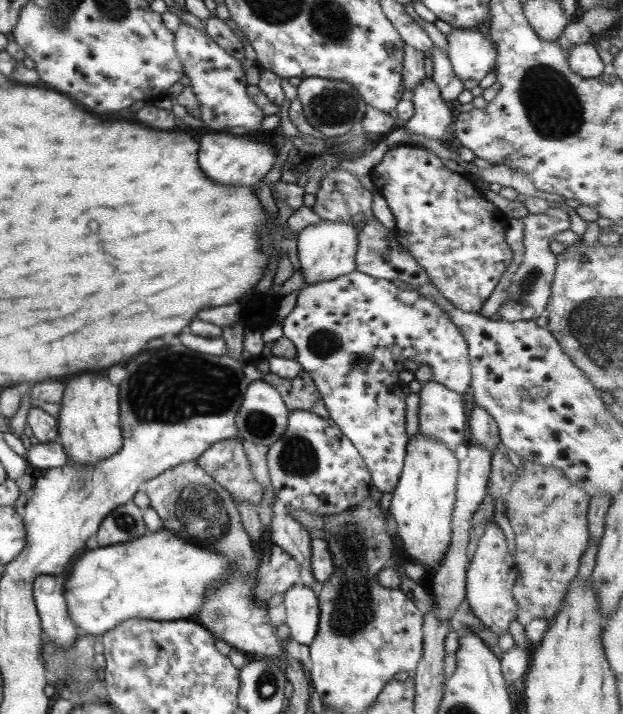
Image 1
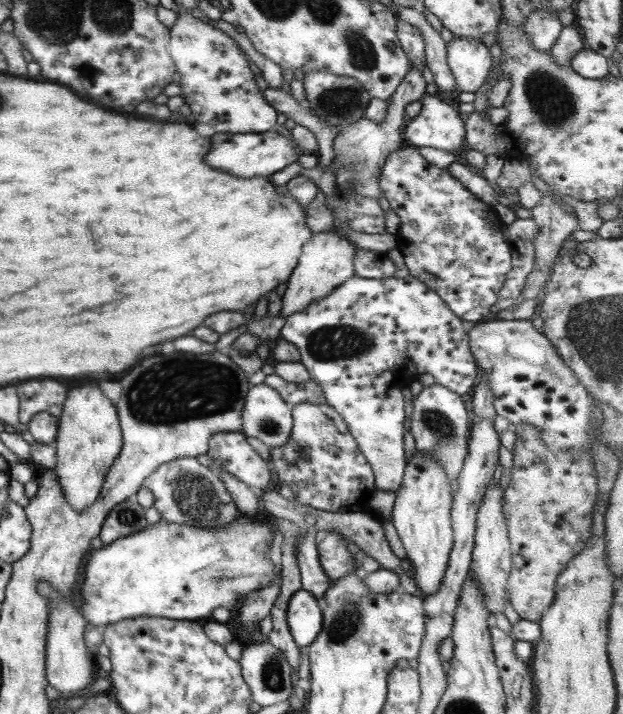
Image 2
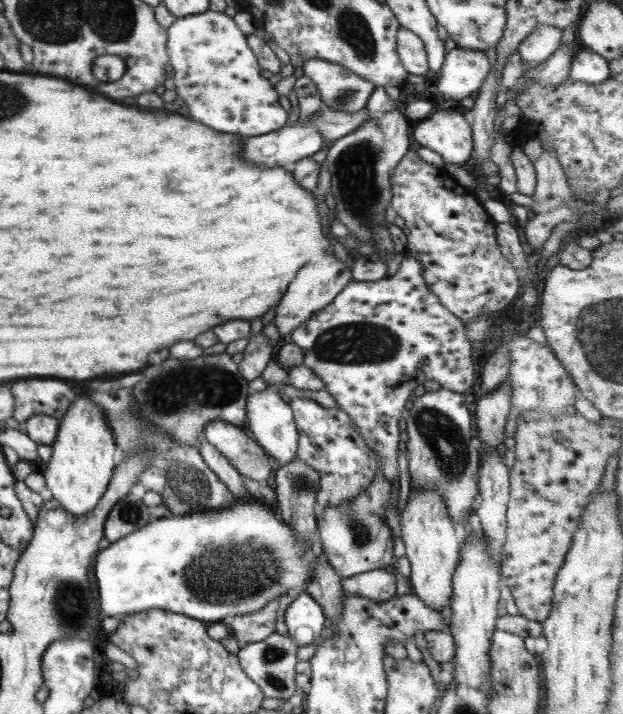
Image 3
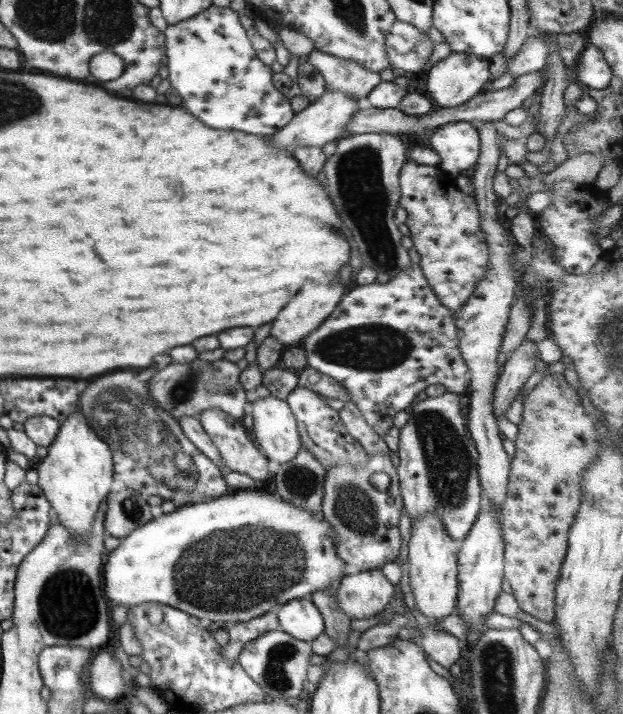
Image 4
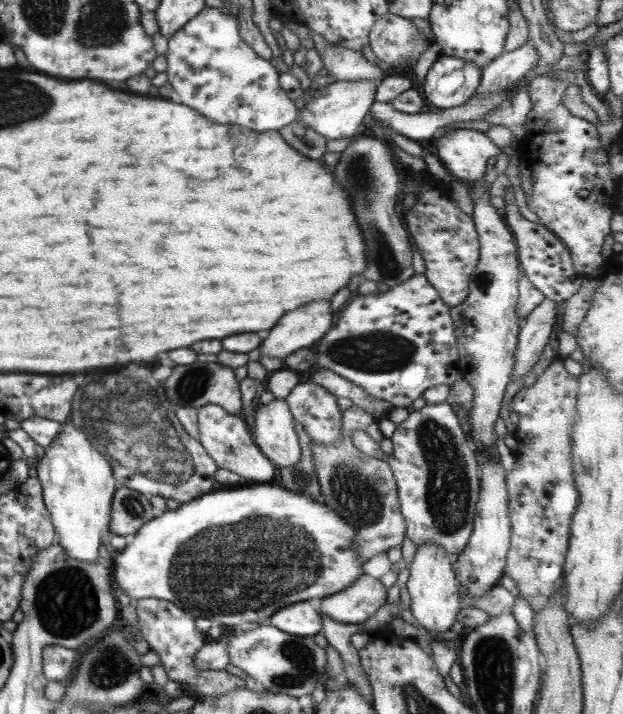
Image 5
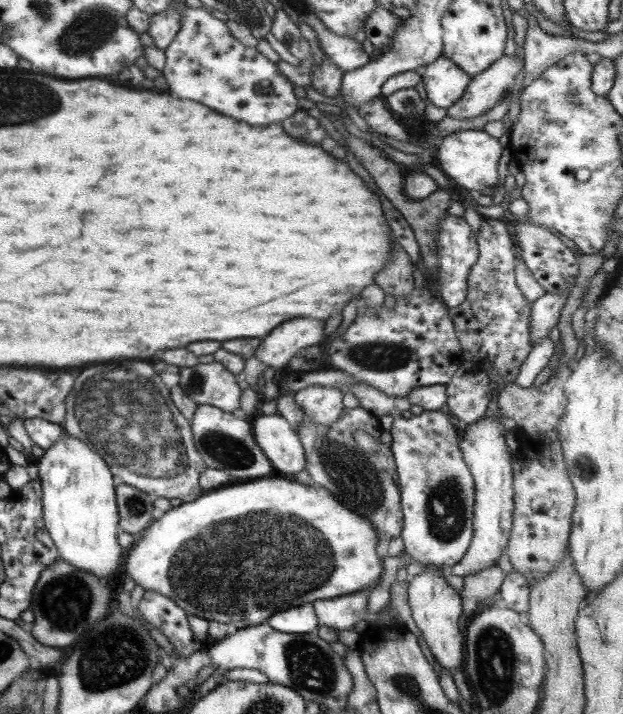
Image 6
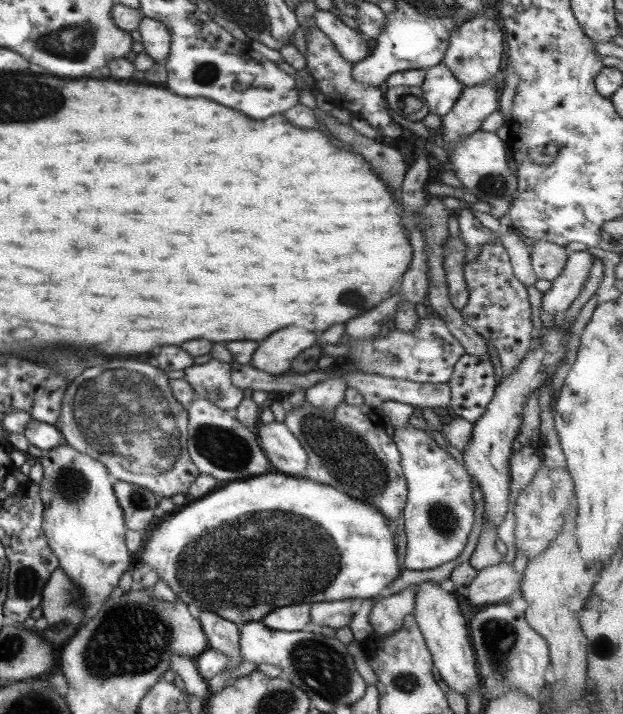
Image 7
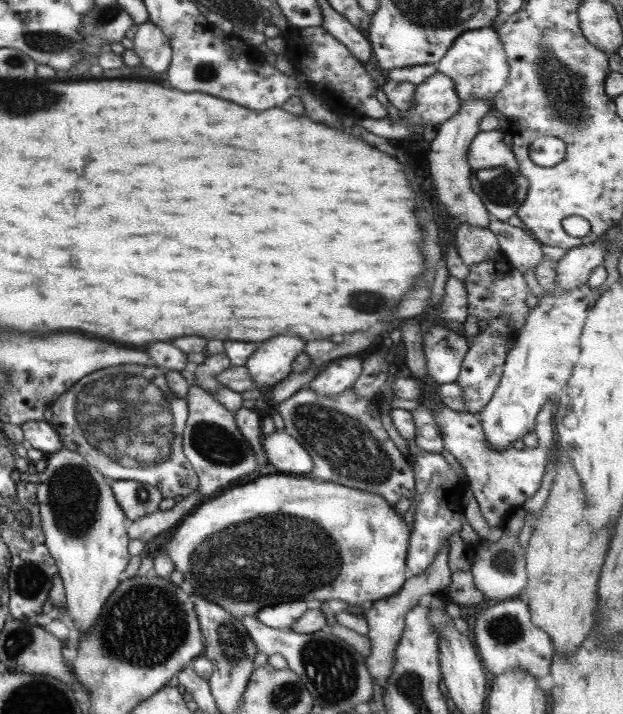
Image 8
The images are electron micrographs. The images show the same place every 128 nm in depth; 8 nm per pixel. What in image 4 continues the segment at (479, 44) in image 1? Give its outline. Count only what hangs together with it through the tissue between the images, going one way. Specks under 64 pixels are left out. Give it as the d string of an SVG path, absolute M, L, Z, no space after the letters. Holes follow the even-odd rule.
M451 53L441 62L431 65L425 71L425 83L434 103L442 108L453 108L469 102L481 93L482 86L490 80L489 60L468 53Z

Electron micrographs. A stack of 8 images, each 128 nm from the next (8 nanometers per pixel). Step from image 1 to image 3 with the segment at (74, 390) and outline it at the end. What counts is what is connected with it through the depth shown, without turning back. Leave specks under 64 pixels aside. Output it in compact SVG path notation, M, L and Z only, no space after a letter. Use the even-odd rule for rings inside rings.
M77 396L66 414L59 421L52 458L42 470L45 478L45 493L58 501L69 515L90 514L106 492L113 472L123 459L123 450L118 446L115 432L107 423L102 408L92 402L90 396Z

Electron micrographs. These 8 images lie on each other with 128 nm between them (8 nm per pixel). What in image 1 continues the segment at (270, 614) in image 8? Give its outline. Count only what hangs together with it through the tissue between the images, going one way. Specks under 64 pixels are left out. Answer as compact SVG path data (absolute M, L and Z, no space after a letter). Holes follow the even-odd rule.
M301 583L293 585L284 595L288 636L297 643L310 646L318 634L319 597L318 593Z

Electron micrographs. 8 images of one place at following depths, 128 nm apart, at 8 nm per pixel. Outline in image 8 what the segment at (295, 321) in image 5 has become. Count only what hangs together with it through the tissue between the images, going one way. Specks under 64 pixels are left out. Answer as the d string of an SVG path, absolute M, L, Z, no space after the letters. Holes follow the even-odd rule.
M276 336L262 342L262 348L256 350L245 364L258 390L284 380L293 371L292 362L304 346L304 340L292 336Z

